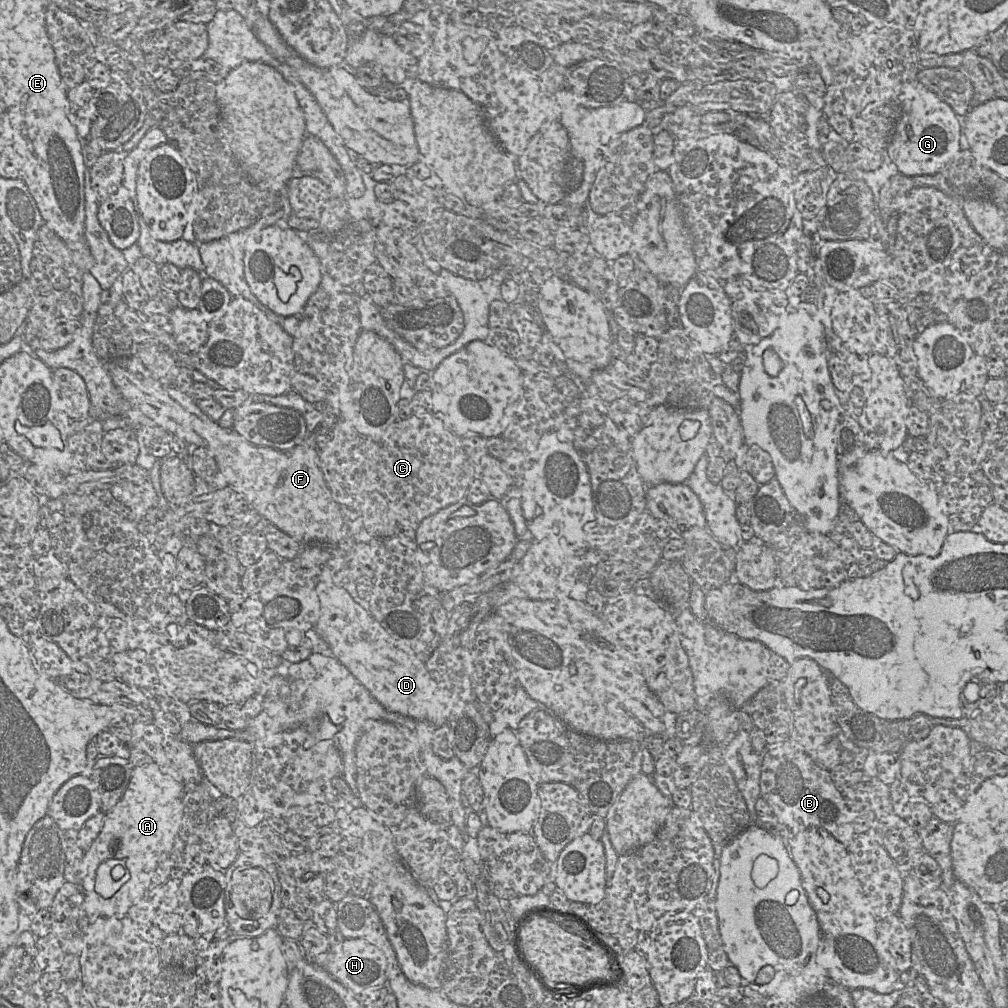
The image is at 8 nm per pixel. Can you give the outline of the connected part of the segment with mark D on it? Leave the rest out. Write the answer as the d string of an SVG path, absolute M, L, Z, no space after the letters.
M318 581L315 585L320 601L320 616L315 626L316 633L327 643L329 653L343 664L370 694L388 711L435 726L447 723L461 699L458 693L440 686L431 676L409 646L393 638L354 598L341 586L332 582Z

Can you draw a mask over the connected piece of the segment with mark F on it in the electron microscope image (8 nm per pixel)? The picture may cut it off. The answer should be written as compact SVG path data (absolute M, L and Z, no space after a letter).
M135 356L121 357L104 362L111 379L119 393L128 401L134 411L139 411L158 426L169 431L188 445L206 449L216 460L220 473L227 486L241 493L250 505L267 523L270 523L301 543L320 543L336 548L337 533L345 520L340 505L334 500L323 473L319 467L316 439L332 430L337 415L326 417L308 435L303 416L296 410L272 405L268 402L252 402L251 397L234 409L233 428L222 428L211 420L187 393L163 385L155 379L141 360Z

